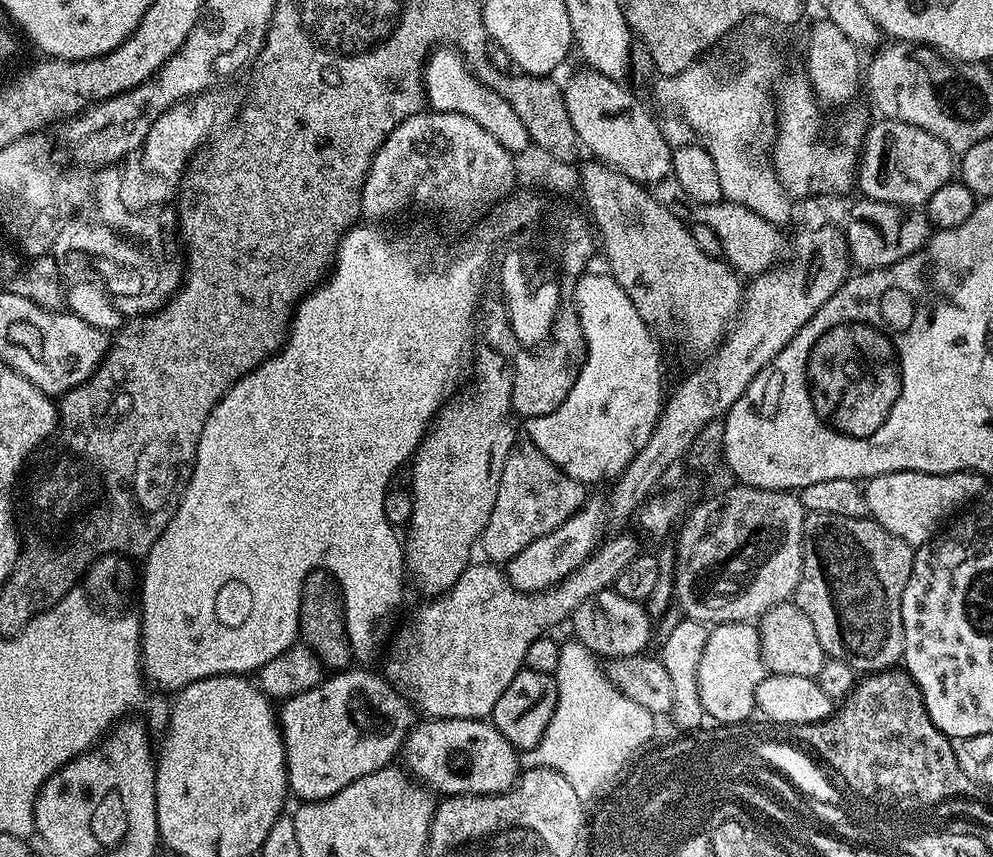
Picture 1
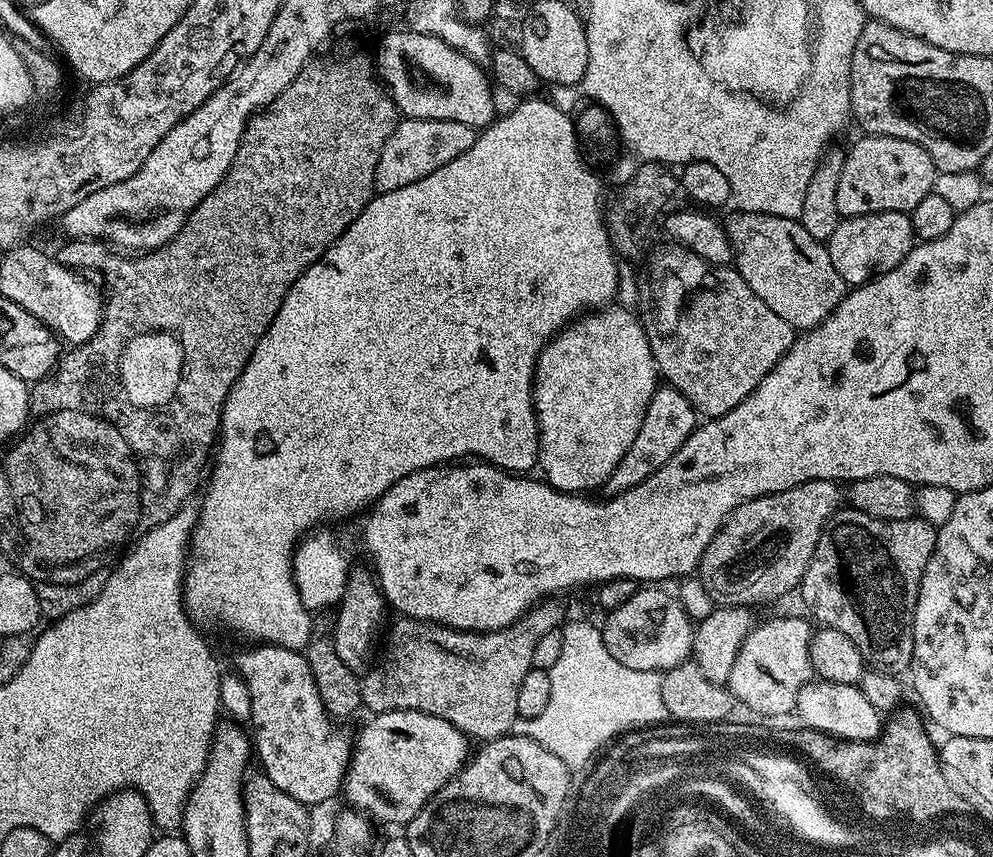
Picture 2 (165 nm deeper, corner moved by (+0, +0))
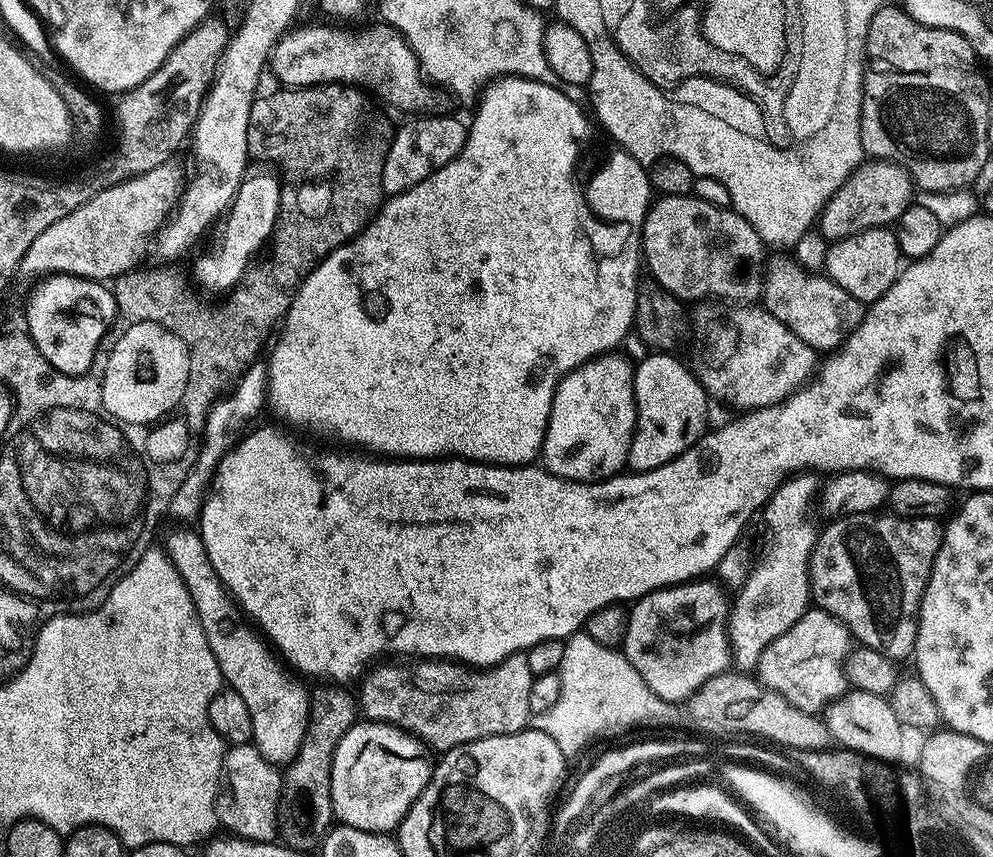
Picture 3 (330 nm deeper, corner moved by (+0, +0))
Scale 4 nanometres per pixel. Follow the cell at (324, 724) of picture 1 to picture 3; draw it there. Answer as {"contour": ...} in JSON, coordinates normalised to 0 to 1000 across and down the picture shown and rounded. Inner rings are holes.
{"contour":[[[196,615],[171,617],[165,625],[163,638],[175,665],[183,670],[187,688],[191,688],[191,698],[199,712],[199,726],[203,726],[203,735],[207,735],[207,749],[211,749],[211,758],[216,758],[223,790],[229,802],[238,806],[248,819],[255,848],[253,867],[273,891],[289,893],[298,882],[310,846],[311,804],[293,793],[296,791],[253,732],[238,733],[240,706],[230,694],[226,680],[218,673],[216,660],[207,646],[205,630]]]}

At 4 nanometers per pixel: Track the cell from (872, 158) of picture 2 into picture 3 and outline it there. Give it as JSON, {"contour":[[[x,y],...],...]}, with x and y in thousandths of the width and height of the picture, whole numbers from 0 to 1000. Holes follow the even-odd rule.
{"contour":[[[875,188],[863,196],[842,223],[826,250],[824,270],[830,280],[842,284],[872,267],[893,265],[918,236],[920,217],[909,196],[894,188]]]}

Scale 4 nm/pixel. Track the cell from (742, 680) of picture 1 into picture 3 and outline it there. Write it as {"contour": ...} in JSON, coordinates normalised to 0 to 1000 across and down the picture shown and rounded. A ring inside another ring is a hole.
{"contour":[[[818,707],[808,716],[808,721],[804,721],[804,726],[800,726],[800,730],[796,730],[796,735],[792,735],[792,740],[783,740],[783,744],[779,744],[779,749],[775,749],[771,758],[767,758],[767,768],[762,772],[760,783],[763,785],[765,797],[788,810],[794,819],[804,824],[804,828],[826,833],[835,821],[841,820],[855,806],[852,776],[859,756],[860,743],[854,736],[854,732],[834,714]]]}

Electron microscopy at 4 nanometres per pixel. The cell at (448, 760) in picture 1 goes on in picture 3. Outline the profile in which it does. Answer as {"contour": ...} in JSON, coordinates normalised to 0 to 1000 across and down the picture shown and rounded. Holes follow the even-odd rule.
{"contour":[[[360,842],[340,866],[334,886],[334,950],[341,960],[370,971],[394,972],[402,967],[411,942],[423,930],[435,907],[436,893],[427,883],[428,869],[396,845]]]}

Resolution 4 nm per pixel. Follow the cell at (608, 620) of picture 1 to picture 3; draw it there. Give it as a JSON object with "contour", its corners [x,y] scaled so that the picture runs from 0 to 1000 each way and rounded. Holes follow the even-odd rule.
{"contour":[[[702,674],[691,681],[679,681],[676,686],[653,691],[635,706],[626,760],[638,782],[647,786],[651,800],[655,800],[655,805],[659,805],[659,810],[663,810],[663,814],[668,817],[692,818],[712,793],[730,783],[737,769],[733,742],[735,695],[729,692],[727,683],[713,676],[717,674]]]}

